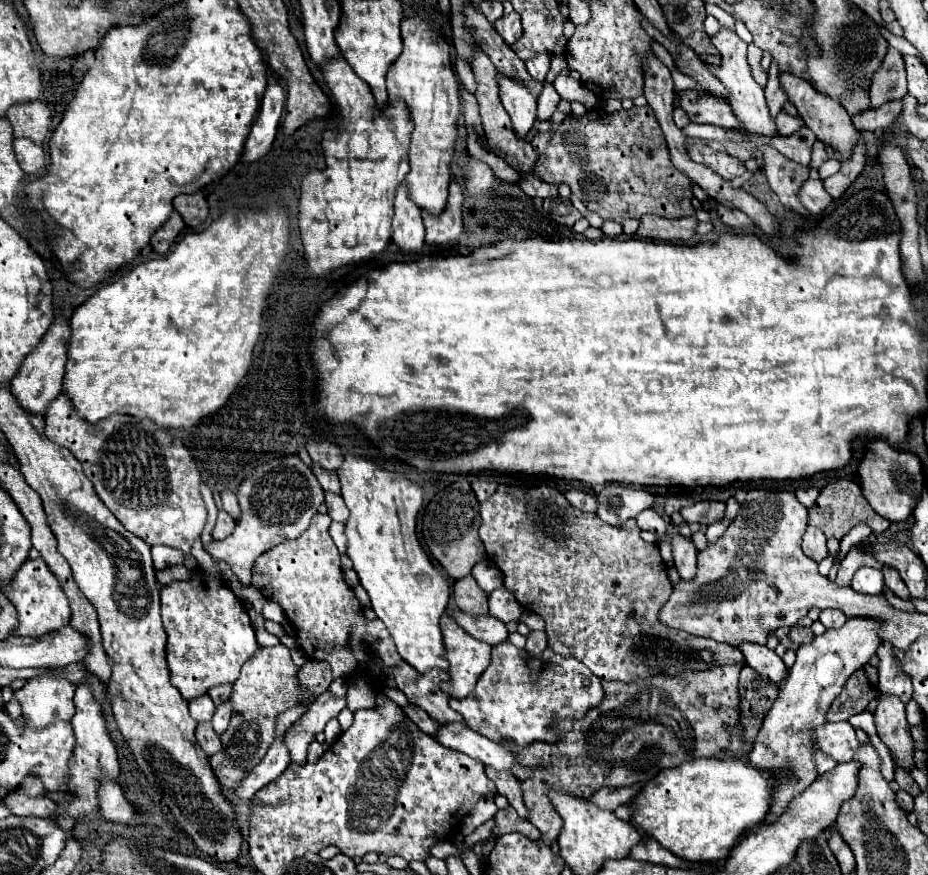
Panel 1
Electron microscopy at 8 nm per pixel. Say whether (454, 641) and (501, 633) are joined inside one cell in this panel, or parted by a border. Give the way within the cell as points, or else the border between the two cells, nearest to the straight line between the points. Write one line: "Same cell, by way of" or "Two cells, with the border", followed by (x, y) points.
Two cells, with the border (450, 614), (455, 619), (455, 622), (463, 627), (465, 632), (468, 632), (473, 638), (477, 638), (477, 640), (487, 642), (492, 647)

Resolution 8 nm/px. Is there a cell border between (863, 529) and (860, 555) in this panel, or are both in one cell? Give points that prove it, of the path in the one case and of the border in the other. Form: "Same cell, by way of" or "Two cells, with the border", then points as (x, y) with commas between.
Two cells, with the border (836, 566), (841, 564), (841, 562), (847, 557), (847, 554), (849, 554), (851, 548), (854, 545), (860, 545), (862, 543), (867, 542)

